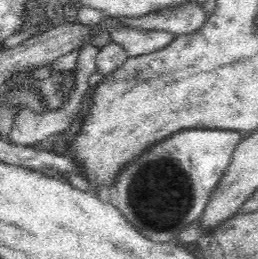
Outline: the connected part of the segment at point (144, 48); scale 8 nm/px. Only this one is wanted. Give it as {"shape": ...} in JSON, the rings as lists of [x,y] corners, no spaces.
{"shape":[[[116,26],[108,34],[114,43],[118,43],[126,49],[126,53],[130,57],[142,56],[142,54],[162,50],[177,36],[173,32],[164,30],[144,31],[136,30],[129,26]]]}

